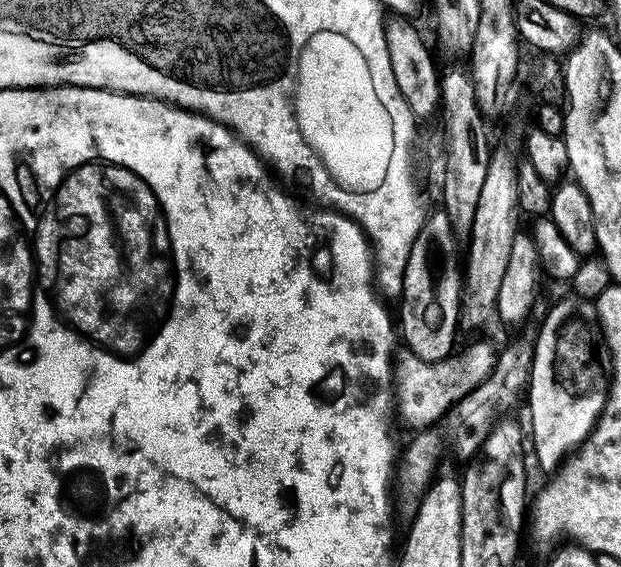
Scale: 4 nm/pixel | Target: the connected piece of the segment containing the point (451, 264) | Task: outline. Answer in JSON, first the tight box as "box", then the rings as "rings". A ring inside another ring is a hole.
{"box":[398,211,464,365],"rings":[[[439,211],[434,215],[429,214],[425,218],[425,223],[420,229],[414,245],[411,247],[410,260],[401,279],[403,281],[403,293],[400,298],[400,315],[398,311],[398,323],[400,326],[401,340],[406,344],[405,348],[424,363],[433,365],[439,364],[438,361],[444,360],[452,351],[456,339],[456,329],[460,327],[460,305],[463,298],[464,277],[462,267],[458,265],[456,258],[452,257],[452,250],[456,243],[451,238],[454,235],[454,228],[447,212]]]}

